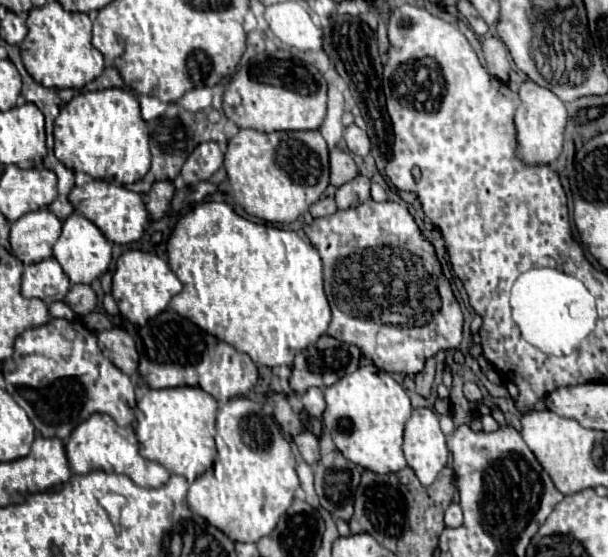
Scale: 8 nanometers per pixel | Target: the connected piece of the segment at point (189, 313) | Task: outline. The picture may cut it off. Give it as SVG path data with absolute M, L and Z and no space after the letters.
M204 201L201 205L194 206L185 217L179 219L179 223L173 229L171 239L167 241L167 253L169 253L169 265L171 265L173 273L183 283L183 291L171 299L171 307L181 317L185 317L185 319L193 321L195 325L199 325L201 329L205 329L209 335L233 345L235 349L239 349L243 353L247 353L255 363L271 367L271 369L281 367L281 365L293 367L295 353L313 345L313 341L317 341L321 335L327 333L327 327L331 323L331 309L329 309L329 301L327 301L325 291L323 291L323 263L321 263L317 249L313 249L313 245L309 243L307 237L300 232L277 229L277 226L271 223L255 223L255 221L243 219L226 202Z

